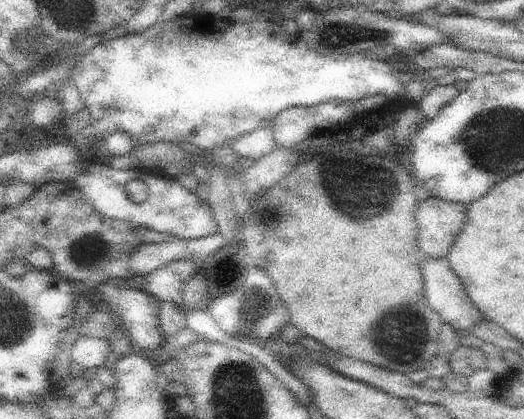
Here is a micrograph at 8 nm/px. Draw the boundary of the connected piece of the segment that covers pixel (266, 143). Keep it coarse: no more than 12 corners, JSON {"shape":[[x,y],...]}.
{"shape":[[257,129],[232,145],[243,165],[275,146],[273,129]]}

